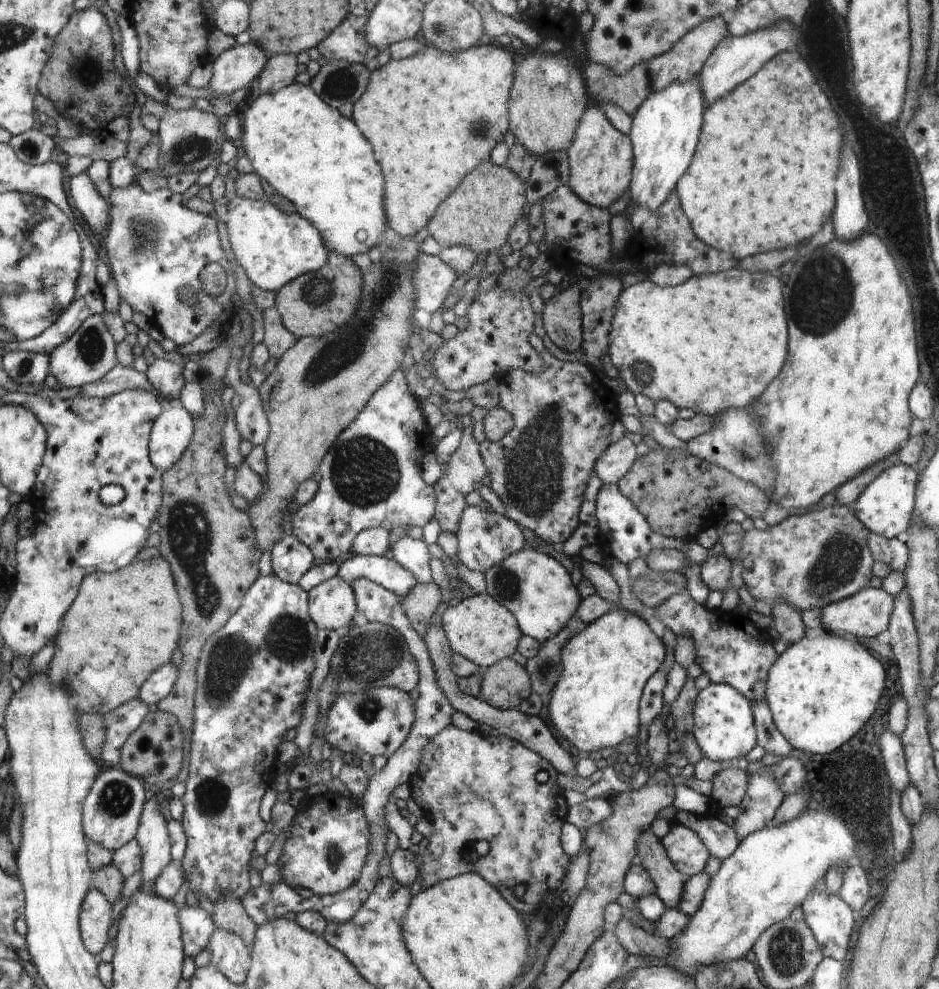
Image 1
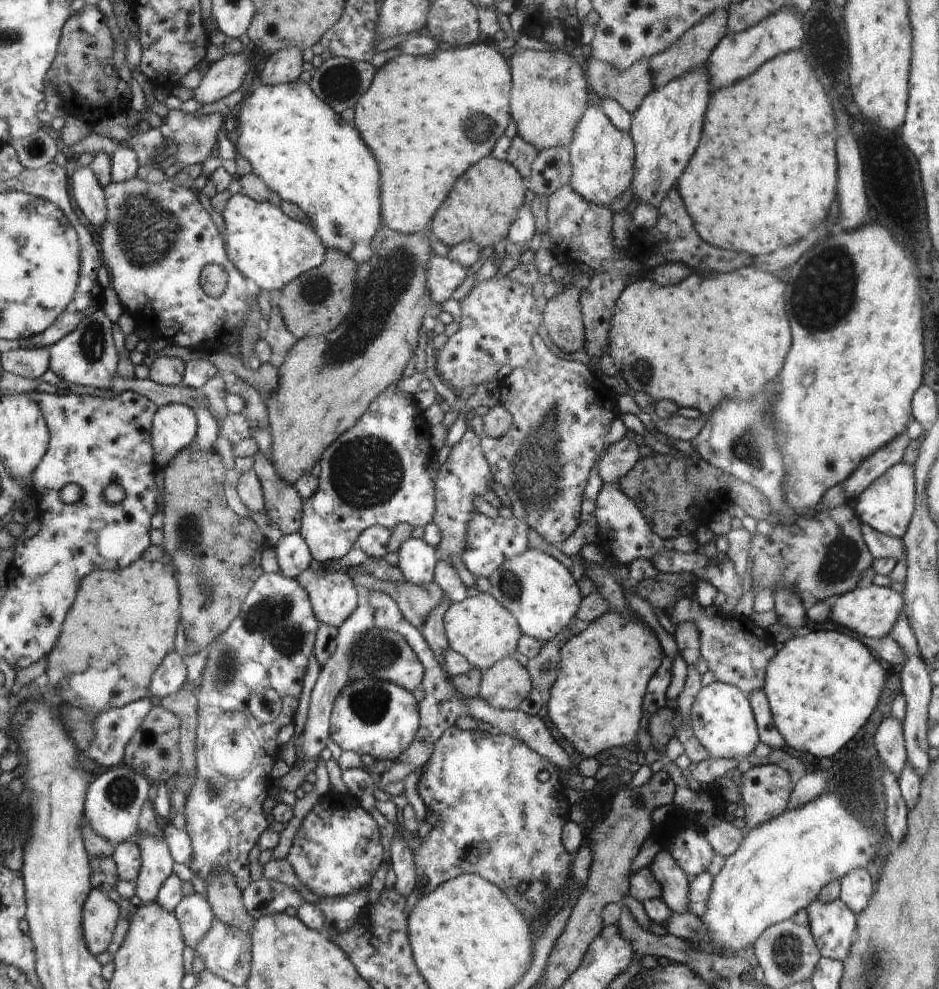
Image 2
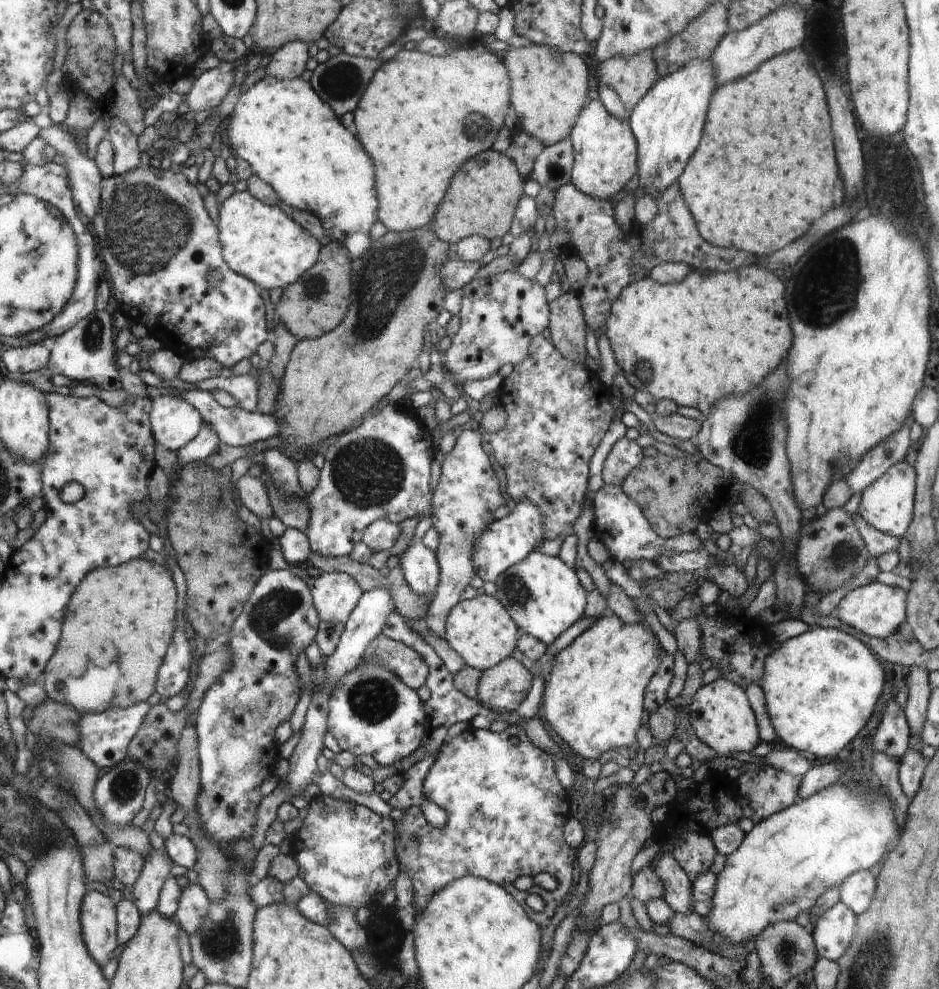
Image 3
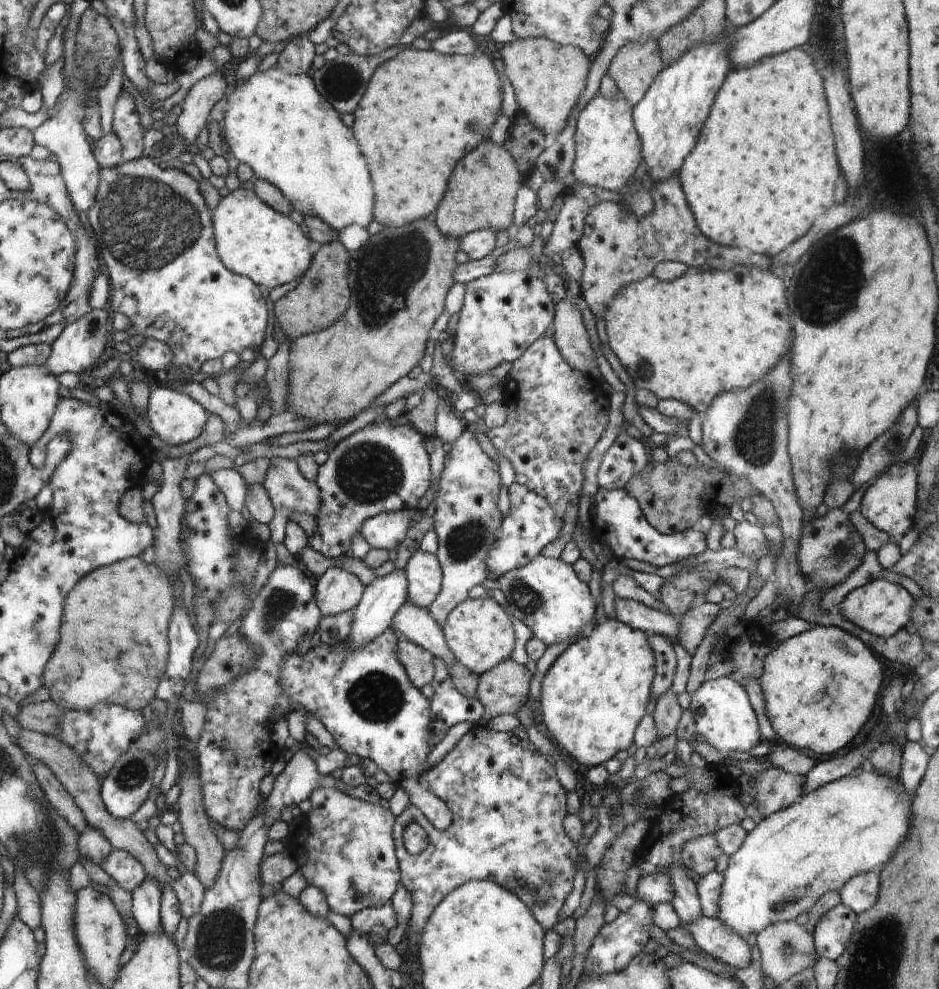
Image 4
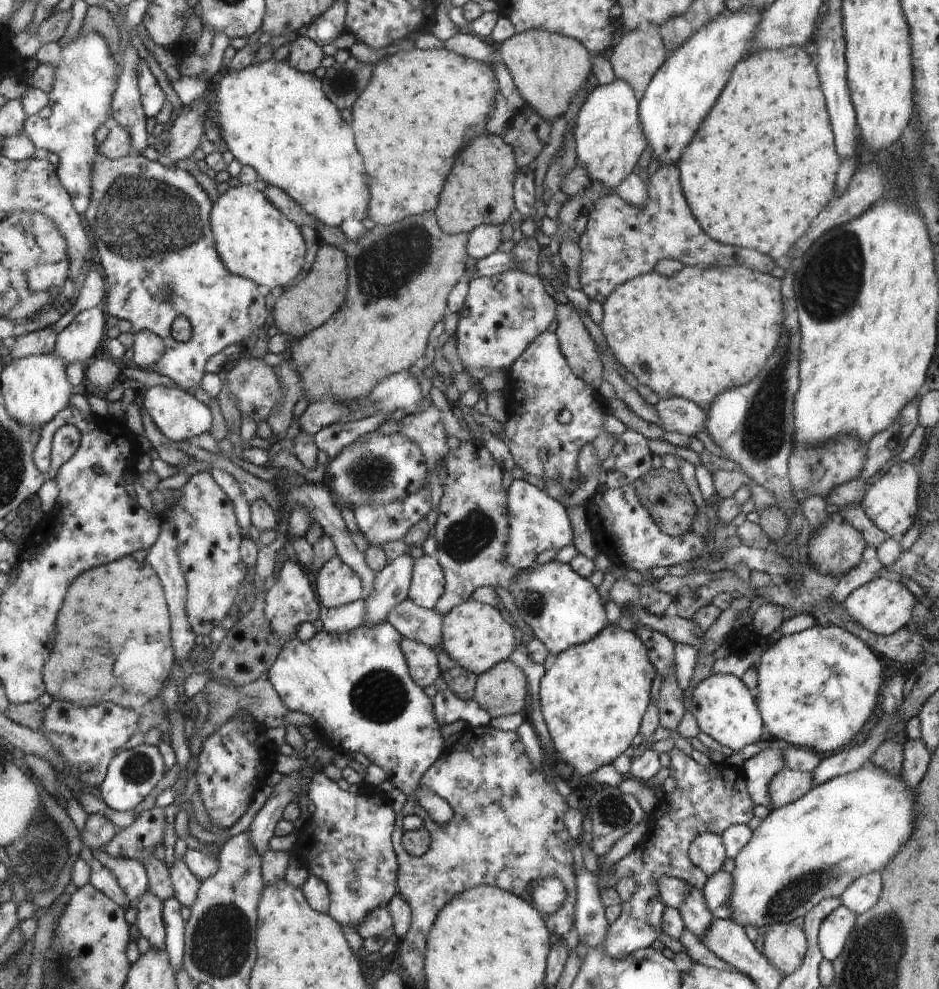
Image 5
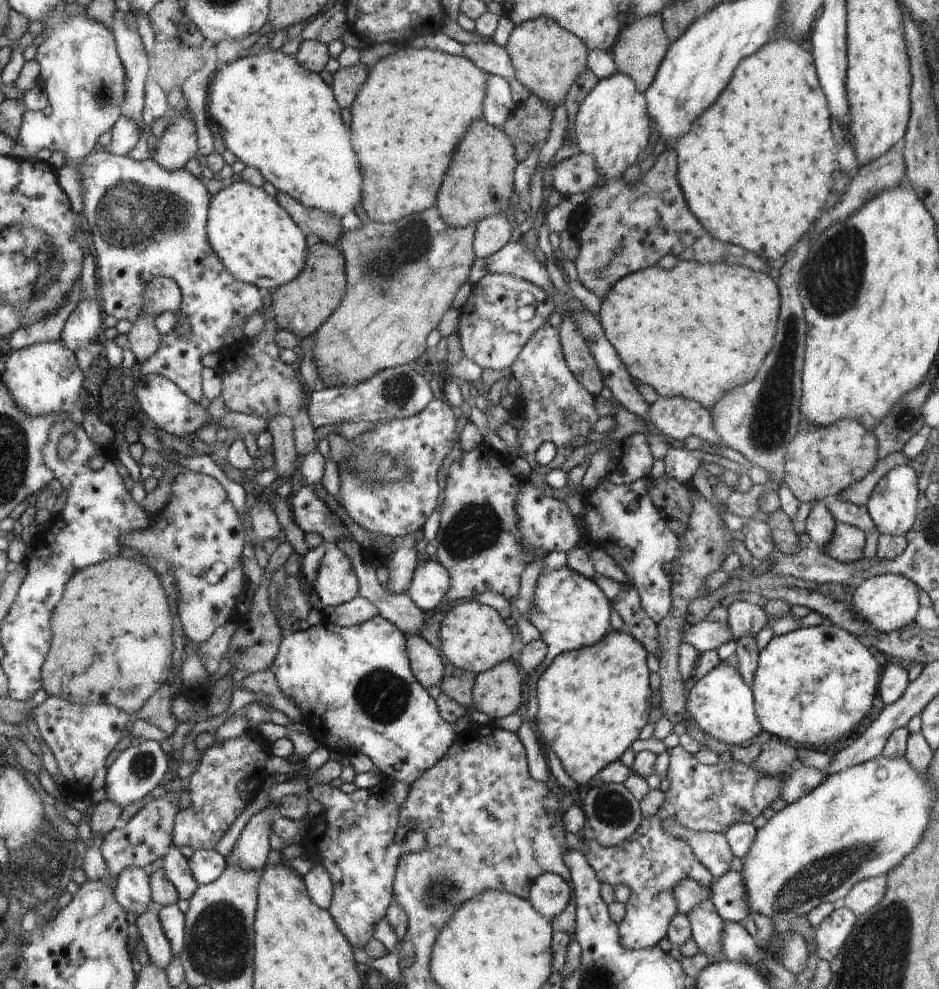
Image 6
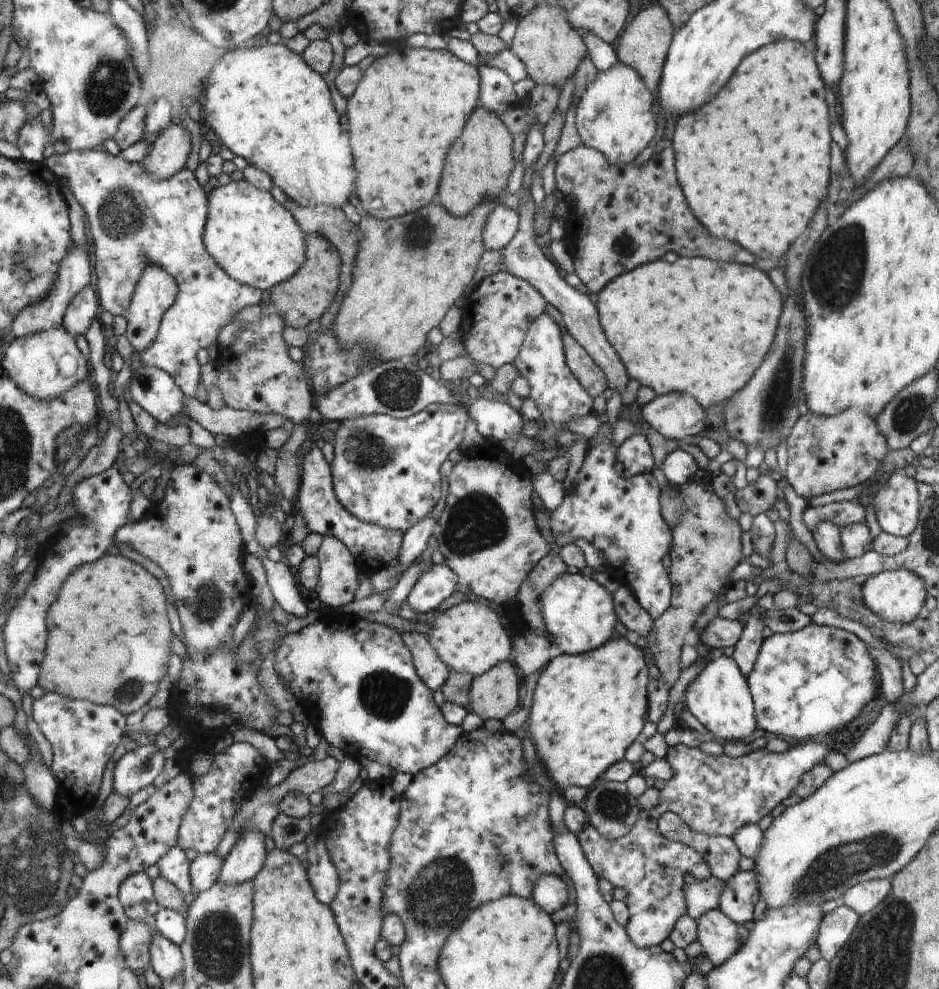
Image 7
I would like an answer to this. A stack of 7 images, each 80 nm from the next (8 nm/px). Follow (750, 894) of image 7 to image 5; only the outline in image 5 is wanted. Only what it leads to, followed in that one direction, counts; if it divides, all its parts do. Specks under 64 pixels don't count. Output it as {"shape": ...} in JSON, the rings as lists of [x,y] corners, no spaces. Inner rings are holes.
{"shape":[[[718,871],[716,874],[708,876],[708,881],[701,889],[706,906],[710,909],[710,914],[716,919],[730,919],[729,910],[730,891],[733,886],[733,875],[725,871]]]}

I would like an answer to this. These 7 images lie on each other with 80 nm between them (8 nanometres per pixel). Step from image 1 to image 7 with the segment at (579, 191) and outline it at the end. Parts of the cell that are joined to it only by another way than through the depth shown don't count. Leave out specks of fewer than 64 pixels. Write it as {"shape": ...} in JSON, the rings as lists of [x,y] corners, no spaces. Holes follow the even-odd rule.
{"shape":[[[618,62],[609,72],[598,71],[595,82],[586,88],[586,92],[577,103],[575,122],[582,145],[601,151],[610,164],[616,166],[632,164],[654,138],[656,132],[656,122],[652,112],[654,101],[654,94],[645,87],[644,79],[628,65]]]}

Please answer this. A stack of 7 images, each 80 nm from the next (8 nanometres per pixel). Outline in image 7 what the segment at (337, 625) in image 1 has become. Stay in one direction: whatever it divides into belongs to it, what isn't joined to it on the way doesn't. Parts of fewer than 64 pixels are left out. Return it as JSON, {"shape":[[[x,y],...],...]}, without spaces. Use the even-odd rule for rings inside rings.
{"shape":[[[323,537],[317,552],[319,579],[315,586],[326,610],[350,605],[359,590],[358,568],[354,554],[345,543]]]}

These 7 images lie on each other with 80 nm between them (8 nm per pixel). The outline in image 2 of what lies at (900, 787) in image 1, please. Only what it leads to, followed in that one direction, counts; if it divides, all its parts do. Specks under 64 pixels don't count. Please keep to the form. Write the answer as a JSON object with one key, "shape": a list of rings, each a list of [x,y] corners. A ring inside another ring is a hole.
{"shape":[[[891,716],[885,718],[873,736],[880,759],[897,776],[897,779],[907,763],[907,752],[901,724]]]}

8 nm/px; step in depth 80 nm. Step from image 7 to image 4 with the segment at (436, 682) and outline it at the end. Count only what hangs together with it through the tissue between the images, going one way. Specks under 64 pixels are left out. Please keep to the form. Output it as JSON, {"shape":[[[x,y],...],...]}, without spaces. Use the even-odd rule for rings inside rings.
{"shape":[[[398,640],[396,650],[397,658],[406,670],[410,682],[418,690],[430,684],[436,670],[433,654],[408,640]]]}

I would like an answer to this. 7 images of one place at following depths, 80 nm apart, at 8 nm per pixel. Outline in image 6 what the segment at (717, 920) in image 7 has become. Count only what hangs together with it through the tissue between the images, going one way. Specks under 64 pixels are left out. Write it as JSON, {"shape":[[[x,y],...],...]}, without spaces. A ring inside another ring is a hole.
{"shape":[[[710,899],[703,900],[694,905],[687,912],[691,937],[694,938],[699,950],[708,955],[722,960],[724,958],[721,948],[721,938],[725,929],[725,921],[720,918]]]}

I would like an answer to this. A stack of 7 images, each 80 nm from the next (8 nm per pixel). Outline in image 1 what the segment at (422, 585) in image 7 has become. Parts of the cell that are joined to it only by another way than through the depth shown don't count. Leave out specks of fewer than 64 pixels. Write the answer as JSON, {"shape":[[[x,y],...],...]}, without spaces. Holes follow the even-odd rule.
{"shape":[[[402,536],[394,543],[393,559],[408,570],[418,583],[432,583],[430,559],[436,554],[422,539]]]}

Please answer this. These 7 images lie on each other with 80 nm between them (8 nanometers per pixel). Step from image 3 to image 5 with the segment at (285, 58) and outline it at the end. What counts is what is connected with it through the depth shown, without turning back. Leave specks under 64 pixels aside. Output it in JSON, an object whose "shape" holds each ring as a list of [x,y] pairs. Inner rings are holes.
{"shape":[[[302,34],[293,37],[289,42],[289,54],[284,61],[293,69],[303,73],[314,73],[320,71],[324,56],[322,47]]]}

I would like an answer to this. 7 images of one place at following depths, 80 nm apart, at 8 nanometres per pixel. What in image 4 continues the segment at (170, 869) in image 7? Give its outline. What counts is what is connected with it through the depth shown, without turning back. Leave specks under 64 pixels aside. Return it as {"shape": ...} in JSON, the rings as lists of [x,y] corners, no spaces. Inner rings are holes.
{"shape":[[[193,872],[181,875],[178,881],[172,881],[172,886],[181,906],[181,915],[191,919],[205,900],[205,886]]]}

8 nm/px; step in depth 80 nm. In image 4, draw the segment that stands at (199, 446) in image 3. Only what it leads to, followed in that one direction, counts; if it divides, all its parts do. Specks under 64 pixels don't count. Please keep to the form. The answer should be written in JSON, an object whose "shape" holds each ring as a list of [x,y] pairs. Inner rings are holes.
{"shape":[[[183,454],[178,458],[171,458],[162,462],[162,486],[152,500],[159,524],[159,540],[155,544],[156,558],[158,560],[157,562],[154,562],[154,564],[162,567],[168,576],[170,572],[178,572],[178,569],[183,564],[184,559],[179,546],[179,534],[181,533],[181,518],[185,510],[186,500],[182,498],[182,494],[180,493],[180,480],[185,475],[188,460],[188,455]]]}

